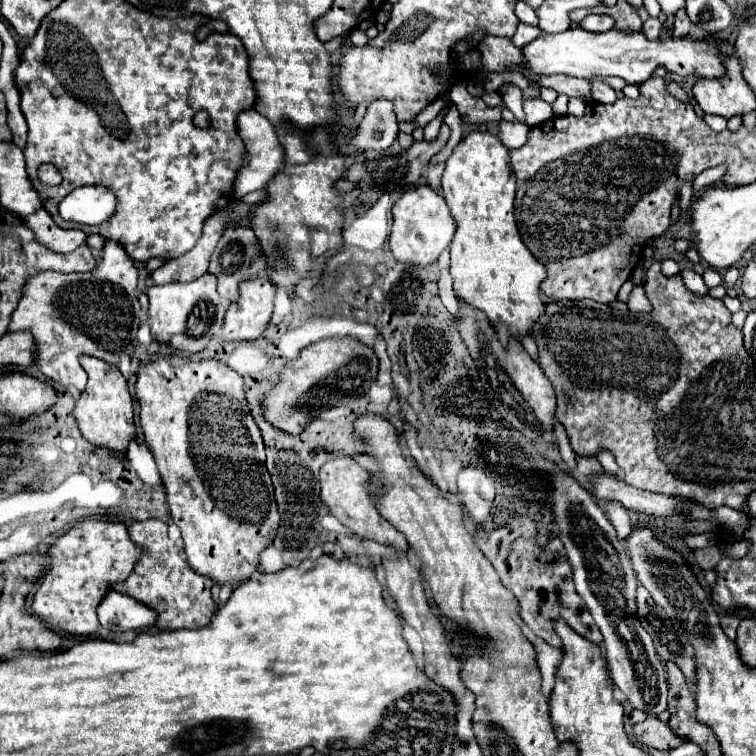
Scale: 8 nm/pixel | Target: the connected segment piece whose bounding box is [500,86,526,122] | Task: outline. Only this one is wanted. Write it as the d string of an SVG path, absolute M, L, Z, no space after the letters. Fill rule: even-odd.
M504 86L504 88L500 88L500 92L502 92L502 100L504 100L506 108L508 108L520 122L524 122L524 120L526 120L526 114L524 114L524 110L522 110L522 90L516 88L516 86Z

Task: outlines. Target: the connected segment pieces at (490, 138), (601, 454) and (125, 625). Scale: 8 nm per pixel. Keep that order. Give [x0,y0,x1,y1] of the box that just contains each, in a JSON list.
[[442,130,546,344],[595,449,620,476],[98,592,156,632]]

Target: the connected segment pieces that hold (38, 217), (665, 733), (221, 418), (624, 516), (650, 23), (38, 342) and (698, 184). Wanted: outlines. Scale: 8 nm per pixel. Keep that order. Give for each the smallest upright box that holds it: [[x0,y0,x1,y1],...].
[[26,208,86,254],[634,716,686,750],[136,354,280,586],[604,502,630,540],[642,17,662,39],[10,240,140,392],[693,164,726,192]]

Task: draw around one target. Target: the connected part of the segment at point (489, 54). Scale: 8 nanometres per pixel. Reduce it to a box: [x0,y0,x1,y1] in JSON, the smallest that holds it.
[478,36,520,72]

